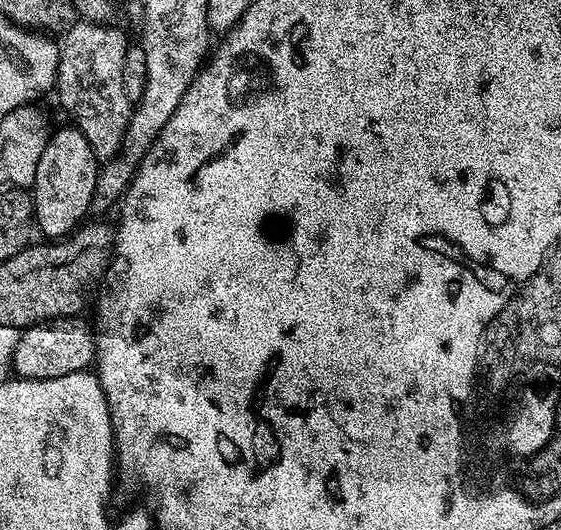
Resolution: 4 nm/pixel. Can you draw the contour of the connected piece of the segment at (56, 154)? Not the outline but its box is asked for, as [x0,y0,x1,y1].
[31,127,99,239]

